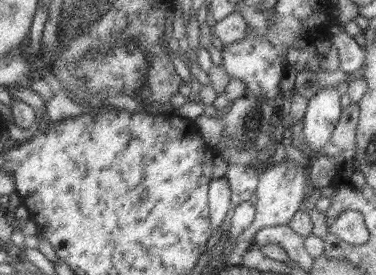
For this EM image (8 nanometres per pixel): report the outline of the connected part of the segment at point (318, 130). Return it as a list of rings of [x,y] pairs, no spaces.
[[[337,87],[323,88],[310,99],[303,126],[307,147],[318,151],[328,143],[343,109],[341,107],[342,91]]]

